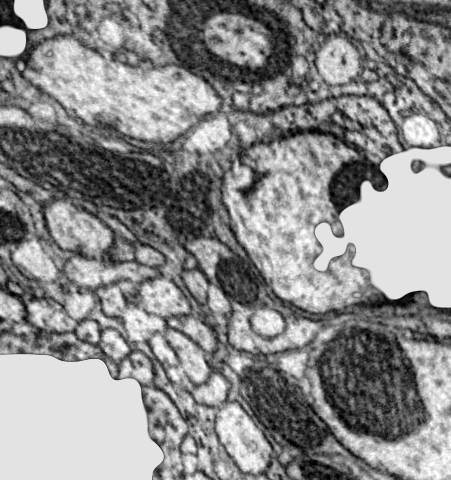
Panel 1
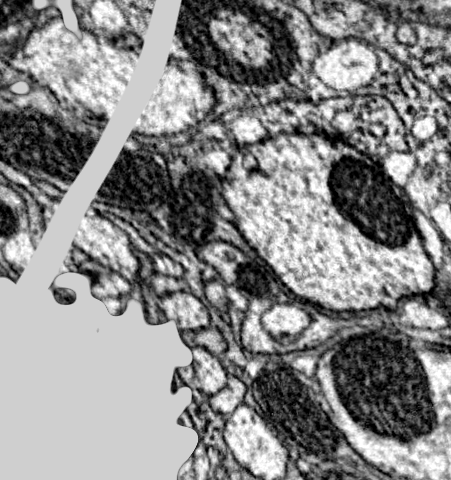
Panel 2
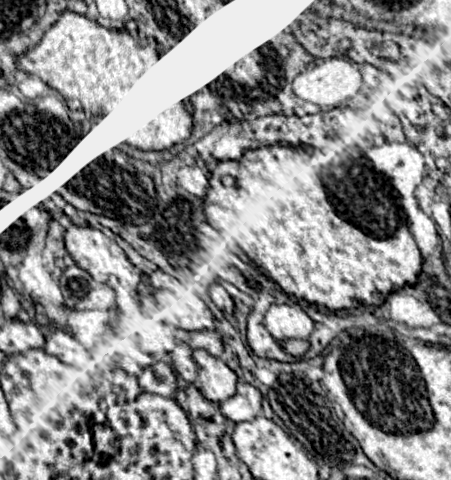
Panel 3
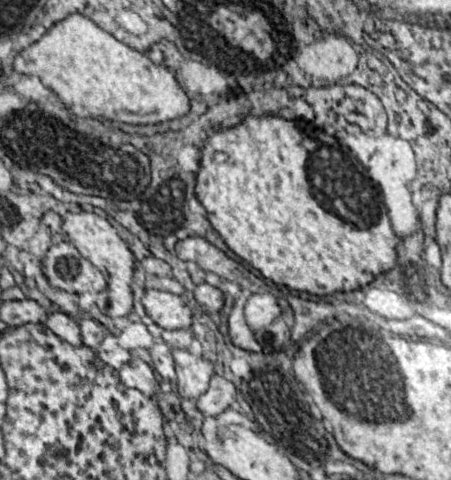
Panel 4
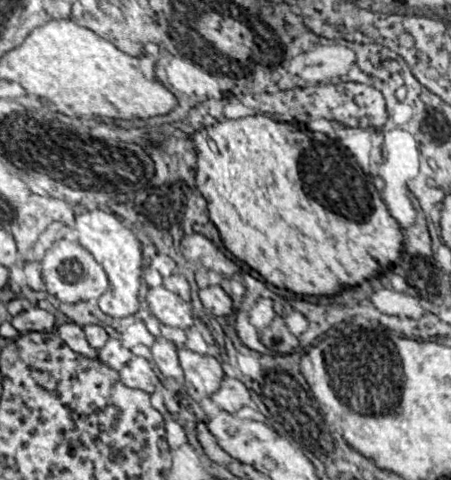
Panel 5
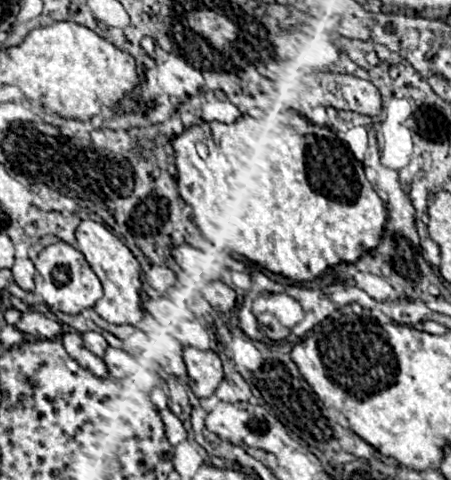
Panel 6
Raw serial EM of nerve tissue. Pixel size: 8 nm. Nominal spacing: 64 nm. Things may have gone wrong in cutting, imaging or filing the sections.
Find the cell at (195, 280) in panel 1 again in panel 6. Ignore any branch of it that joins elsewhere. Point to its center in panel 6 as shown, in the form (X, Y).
(222, 298)

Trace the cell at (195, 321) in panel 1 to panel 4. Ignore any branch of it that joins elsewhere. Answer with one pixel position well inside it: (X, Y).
(183, 339)

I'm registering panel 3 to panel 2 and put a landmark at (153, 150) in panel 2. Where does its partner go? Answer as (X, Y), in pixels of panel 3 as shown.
(144, 169)

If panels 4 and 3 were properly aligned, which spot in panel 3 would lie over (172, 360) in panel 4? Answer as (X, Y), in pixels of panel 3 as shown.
(196, 365)

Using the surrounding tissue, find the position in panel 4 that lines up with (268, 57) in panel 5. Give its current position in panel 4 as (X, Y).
(276, 46)

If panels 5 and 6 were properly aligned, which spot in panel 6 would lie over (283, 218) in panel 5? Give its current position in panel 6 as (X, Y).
(290, 214)

